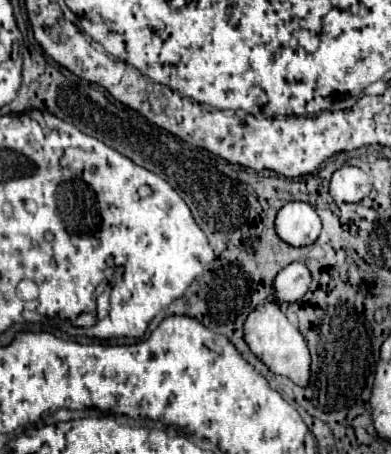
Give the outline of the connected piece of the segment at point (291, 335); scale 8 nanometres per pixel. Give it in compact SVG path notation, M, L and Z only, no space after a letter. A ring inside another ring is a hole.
M270 300L264 310L254 310L244 322L244 340L252 354L260 358L270 372L292 378L298 386L306 386L310 378L310 354L306 348L306 340L296 326L292 326L280 306Z

